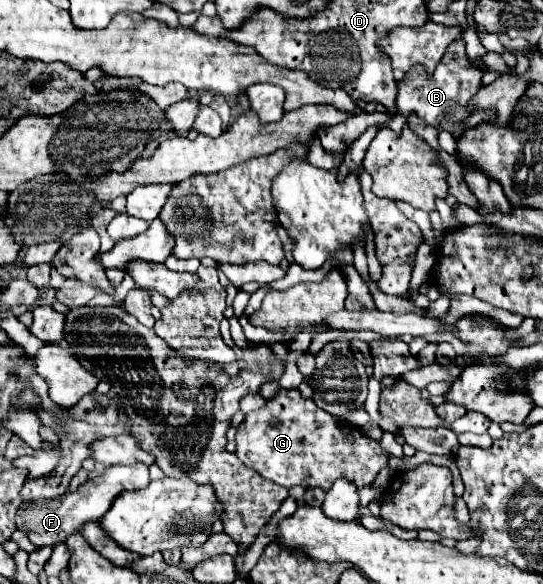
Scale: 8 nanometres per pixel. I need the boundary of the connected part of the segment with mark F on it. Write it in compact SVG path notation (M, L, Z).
M145 463L107 467L107 473L91 475L91 479L87 483L83 483L75 493L67 493L59 499L33 501L33 503L21 505L17 529L25 531L29 541L35 547L55 547L57 543L63 543L71 533L75 533L85 523L99 521L107 513L107 509L111 507L111 503L113 503L115 495L119 495L119 491L147 487L147 483L149 483L149 469Z

